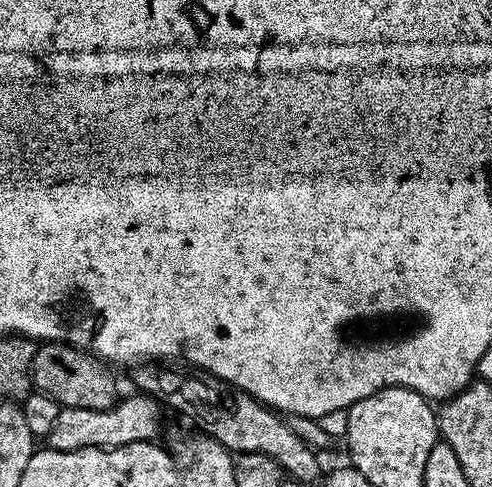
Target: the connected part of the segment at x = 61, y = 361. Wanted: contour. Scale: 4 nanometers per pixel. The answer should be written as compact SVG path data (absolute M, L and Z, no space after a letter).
M43 342L35 350L31 383L34 391L42 392L62 407L105 410L112 408L120 395L110 371L112 369L104 361L98 360L90 352L83 352L62 342Z

